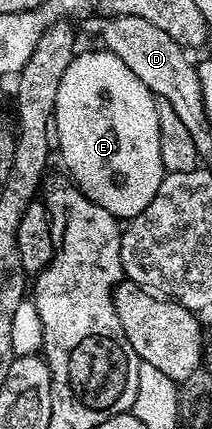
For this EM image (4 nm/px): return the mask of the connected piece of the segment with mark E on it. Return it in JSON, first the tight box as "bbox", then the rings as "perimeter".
{"bbox":[53,49,165,220],"perimeter":[[[107,49],[87,52],[71,60],[55,99],[53,117],[59,126],[59,157],[65,161],[72,185],[82,190],[99,208],[107,208],[118,220],[132,220],[139,216],[155,200],[159,184],[165,178],[162,153],[160,152],[159,112],[154,94]]]}

